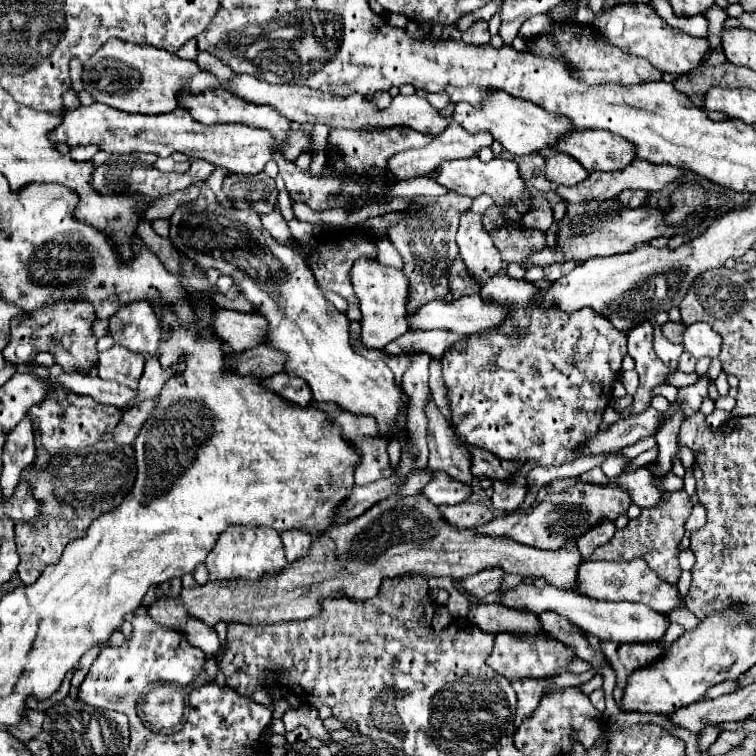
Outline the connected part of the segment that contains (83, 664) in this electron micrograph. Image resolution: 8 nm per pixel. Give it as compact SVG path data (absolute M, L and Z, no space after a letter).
M109 643L105 644L105 646L95 647L95 648L91 648L91 650L88 650L79 660L77 670L82 668L89 669L92 663L94 662L95 658L99 655L100 651L107 646L109 646Z

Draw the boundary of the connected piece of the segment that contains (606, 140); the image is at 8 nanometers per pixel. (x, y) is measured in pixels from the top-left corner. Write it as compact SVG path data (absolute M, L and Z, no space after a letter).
M575 130L567 134L557 140L555 150L577 158L589 172L621 170L635 158L633 144L607 130Z

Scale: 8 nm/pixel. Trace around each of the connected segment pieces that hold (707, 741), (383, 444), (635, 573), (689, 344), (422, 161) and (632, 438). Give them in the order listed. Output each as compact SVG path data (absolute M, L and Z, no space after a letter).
M713 724L705 726L705 728L699 732L699 748L701 748L703 752L707 752L707 748L715 742L717 736L719 736L719 730L717 730Z
M315 400L311 402L311 406L325 410L325 412L333 418L331 422L337 424L337 428L343 430L345 440L349 440L349 444L355 444L355 446L357 446L355 450L359 452L361 462L359 462L357 468L355 468L355 484L365 486L365 484L371 484L371 482L375 482L375 480L389 478L389 476L393 474L393 466L389 464L389 452L387 452L389 440L385 440L385 438L381 438L381 434L377 434L377 432L379 432L379 424L377 424L377 420L375 420L373 416L361 416L361 414L351 416L351 414L347 414L347 410L341 410L341 408L337 408L335 404L319 404L319 402L315 402Z
M589 560L579 566L577 580L573 586L577 592L593 598L603 600L627 600L627 602L641 602L657 612L671 612L679 606L679 592L677 586L665 584L643 560L631 560L631 562L601 562L601 560Z
M695 322L685 328L683 348L695 358L703 358L703 356L717 358L721 350L721 338L717 336L717 332L709 328L709 324Z
M453 124L449 126L441 136L435 136L431 140L431 144L427 144L425 148L419 148L419 150L405 150L401 154L395 154L387 160L387 168L389 168L389 174L393 176L395 182L401 182L401 180L409 180L409 178L415 178L415 176L427 176L433 168L441 166L443 162L447 160L455 160L455 158L471 158L471 156L477 156L481 148L485 146L491 146L493 144L493 136L489 132L477 132L477 134L469 134L465 132L461 126Z
M647 408L641 412L641 416L635 416L633 420L623 420L621 424L609 426L607 432L599 432L597 440L585 448L587 454L609 454L615 450L621 450L625 446L635 444L641 438L655 436L657 428L661 426L663 414L655 408Z

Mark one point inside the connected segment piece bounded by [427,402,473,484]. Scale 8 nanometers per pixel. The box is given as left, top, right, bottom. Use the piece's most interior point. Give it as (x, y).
(445, 455)

